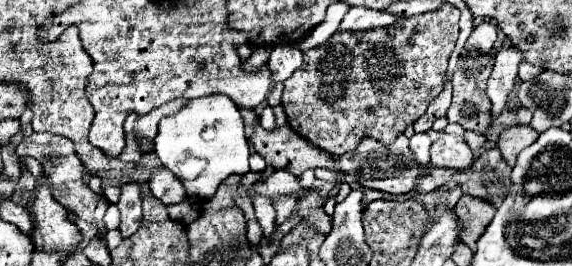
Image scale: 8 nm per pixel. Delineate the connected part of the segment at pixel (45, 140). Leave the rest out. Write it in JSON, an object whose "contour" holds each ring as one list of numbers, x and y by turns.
{"contour":[[31,133,23,143,17,145,17,155,19,157,33,157,37,159,43,169,45,169,45,177,49,179,49,187,51,187,51,195,53,199,57,199,59,205,63,205,63,195,65,195,65,203,69,207,69,211,73,211,79,219,85,219,89,223,97,223,99,231,103,233,103,215,107,211,107,201,99,199,83,181,83,163,79,161,79,157,75,155,73,143,61,135,53,135,53,133]]}

